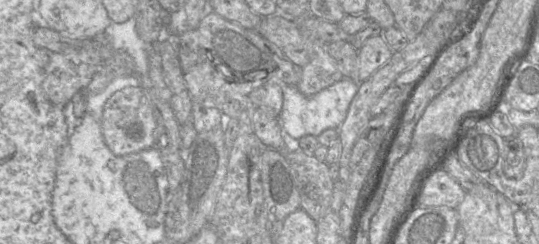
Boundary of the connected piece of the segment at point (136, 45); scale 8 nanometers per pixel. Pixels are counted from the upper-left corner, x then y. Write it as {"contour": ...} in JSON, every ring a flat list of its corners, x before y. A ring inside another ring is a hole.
{"contour":[[132,17,123,23,112,22,104,31,107,43,116,51,124,51,131,56,134,73,147,78,149,70,147,45,136,32,136,19]]}

